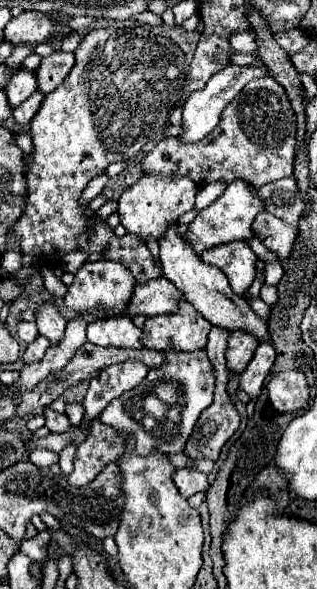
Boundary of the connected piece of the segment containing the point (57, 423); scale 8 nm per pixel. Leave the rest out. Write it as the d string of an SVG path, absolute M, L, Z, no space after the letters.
M49 405L43 407L43 417L45 417L45 427L47 427L51 433L63 433L63 431L67 431L67 427L69 427L67 415L53 411Z

